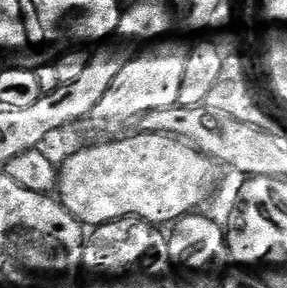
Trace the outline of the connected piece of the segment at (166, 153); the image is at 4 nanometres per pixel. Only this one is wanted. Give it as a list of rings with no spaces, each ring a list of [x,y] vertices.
[[[142,131],[138,135],[127,134],[113,141],[102,141],[96,147],[82,147],[74,151],[66,160],[61,160],[58,172],[57,198],[87,228],[99,227],[101,223],[111,223],[117,219],[140,219],[155,225],[173,225],[185,215],[197,212],[198,207],[211,193],[218,177],[213,159],[189,147],[184,141],[170,135]]]

